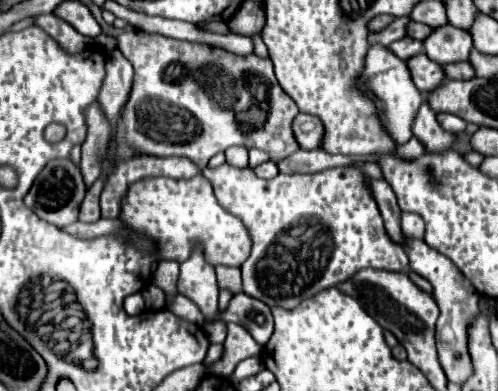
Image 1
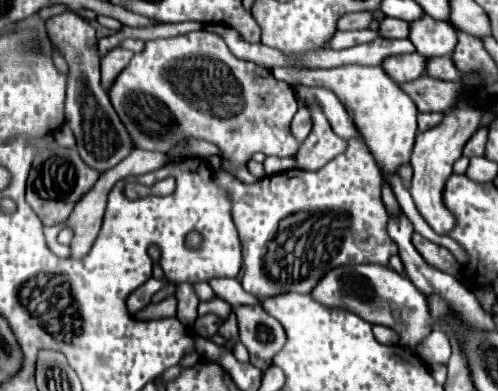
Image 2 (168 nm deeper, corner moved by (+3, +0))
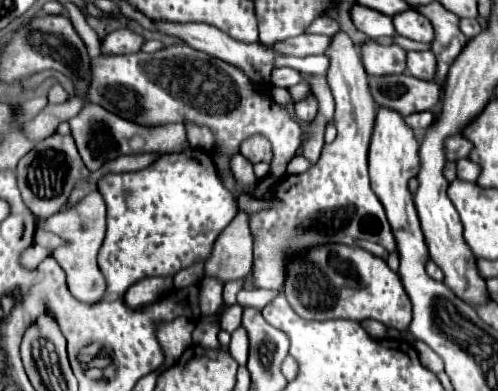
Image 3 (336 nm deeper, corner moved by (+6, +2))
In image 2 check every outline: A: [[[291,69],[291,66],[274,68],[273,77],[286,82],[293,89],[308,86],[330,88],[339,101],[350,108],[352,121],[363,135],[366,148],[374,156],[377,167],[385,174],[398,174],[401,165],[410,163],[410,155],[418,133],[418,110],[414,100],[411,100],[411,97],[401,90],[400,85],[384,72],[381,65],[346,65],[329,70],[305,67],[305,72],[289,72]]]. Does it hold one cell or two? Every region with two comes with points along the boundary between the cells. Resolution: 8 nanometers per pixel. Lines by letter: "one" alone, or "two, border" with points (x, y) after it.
A: one

